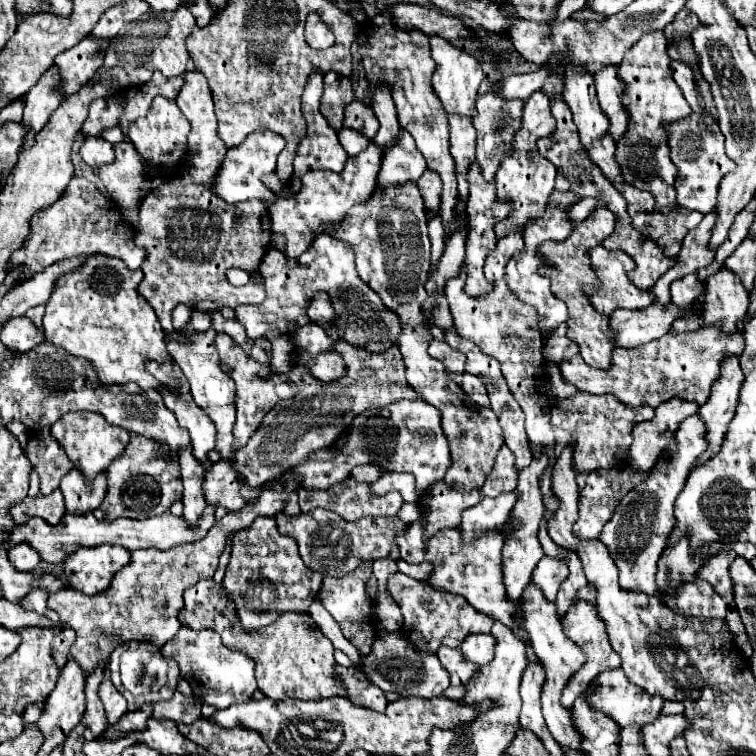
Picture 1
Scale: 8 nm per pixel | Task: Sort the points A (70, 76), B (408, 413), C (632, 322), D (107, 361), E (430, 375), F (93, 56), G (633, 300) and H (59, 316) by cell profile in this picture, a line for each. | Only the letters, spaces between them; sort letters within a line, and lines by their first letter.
A F
B
C
D H
E
G

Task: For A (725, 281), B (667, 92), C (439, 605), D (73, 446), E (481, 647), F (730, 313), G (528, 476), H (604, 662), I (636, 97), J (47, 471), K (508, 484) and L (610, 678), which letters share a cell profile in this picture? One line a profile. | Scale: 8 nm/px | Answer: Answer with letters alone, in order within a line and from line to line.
A F
B I
C
D
E
G
H
J
K
L

